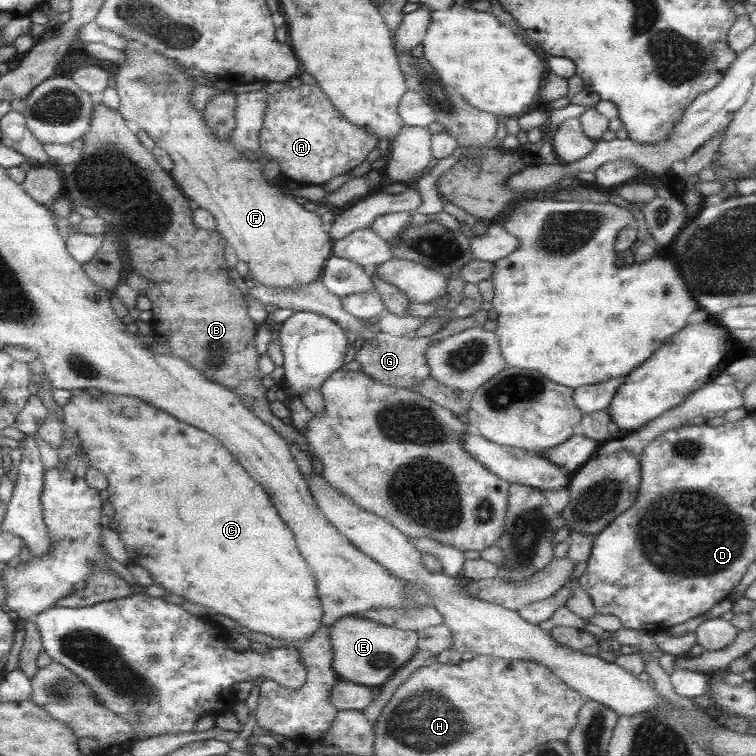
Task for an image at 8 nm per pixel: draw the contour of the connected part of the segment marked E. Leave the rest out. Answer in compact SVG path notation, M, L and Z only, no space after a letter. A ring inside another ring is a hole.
M347 615L330 624L328 630L332 652L332 669L339 680L349 681L366 687L383 684L417 650L417 635L412 630L391 628L384 624Z

